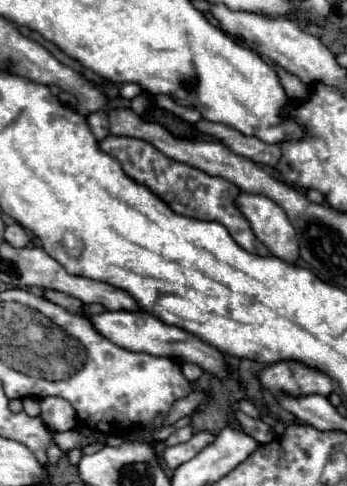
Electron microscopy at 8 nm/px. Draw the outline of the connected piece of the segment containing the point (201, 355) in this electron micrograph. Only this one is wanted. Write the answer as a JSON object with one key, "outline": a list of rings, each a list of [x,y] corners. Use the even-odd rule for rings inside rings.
{"outline":[[[104,311],[98,317],[86,317],[86,319],[94,325],[94,329],[100,335],[104,335],[106,339],[114,341],[116,345],[120,345],[128,351],[144,351],[144,353],[150,353],[150,355],[172,357],[172,359],[180,359],[180,361],[186,361],[186,363],[196,363],[204,371],[210,371],[218,377],[226,375],[224,359],[222,359],[222,353],[218,349],[200,341],[198,337],[194,337],[192,333],[188,333],[180,327],[162,323],[158,317],[154,317],[146,311]]]}

